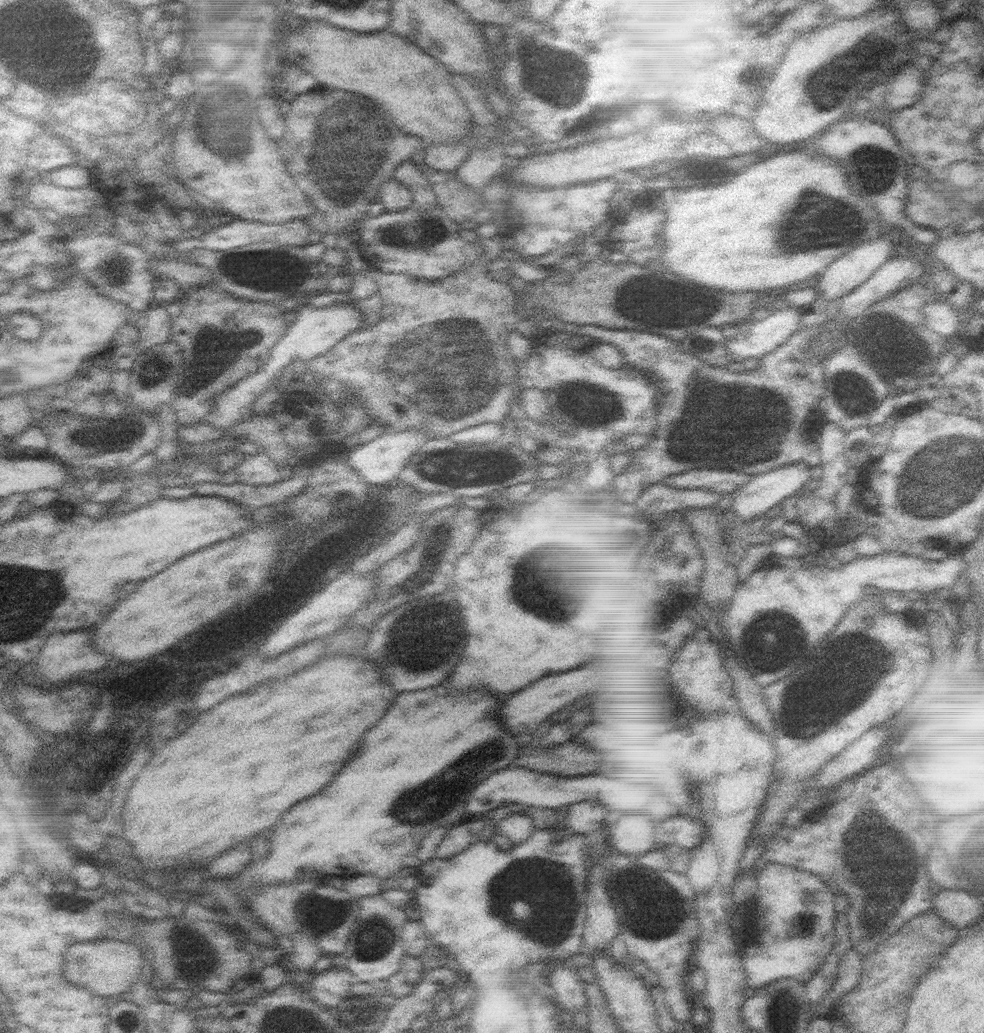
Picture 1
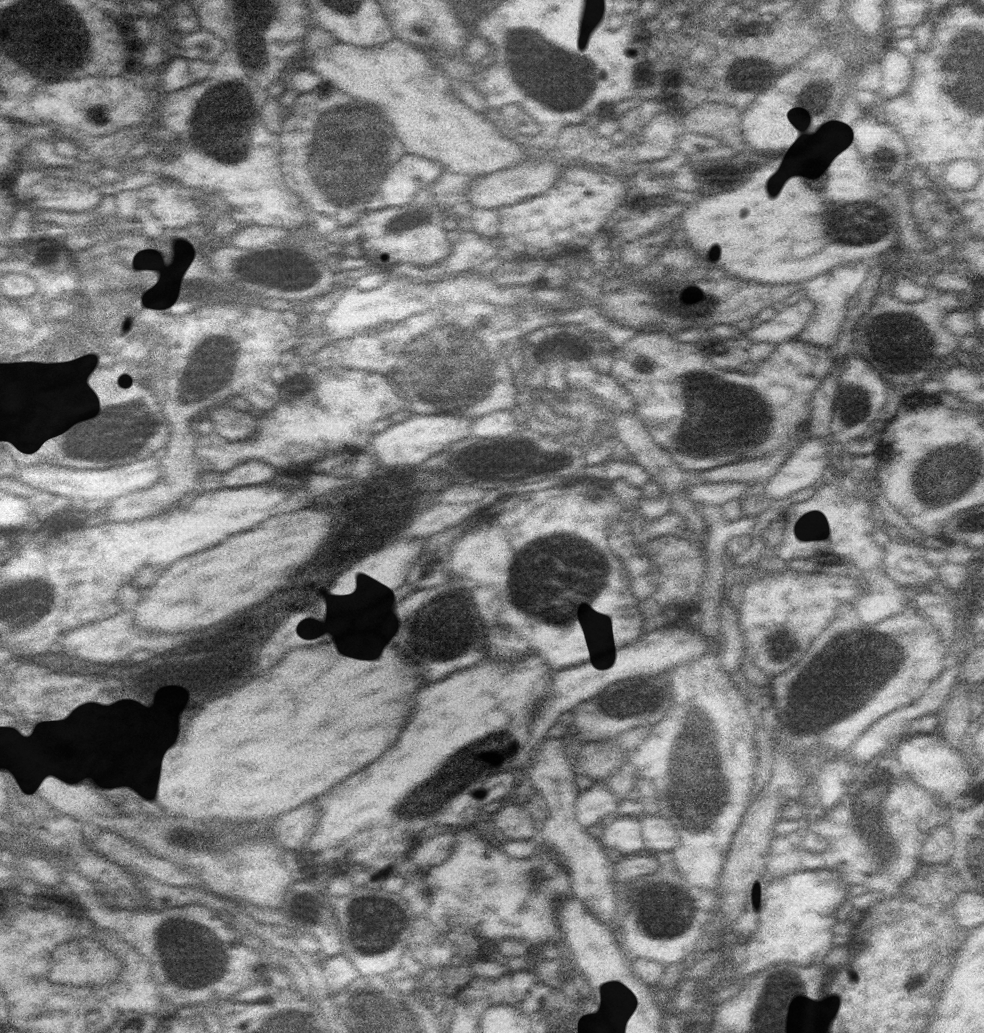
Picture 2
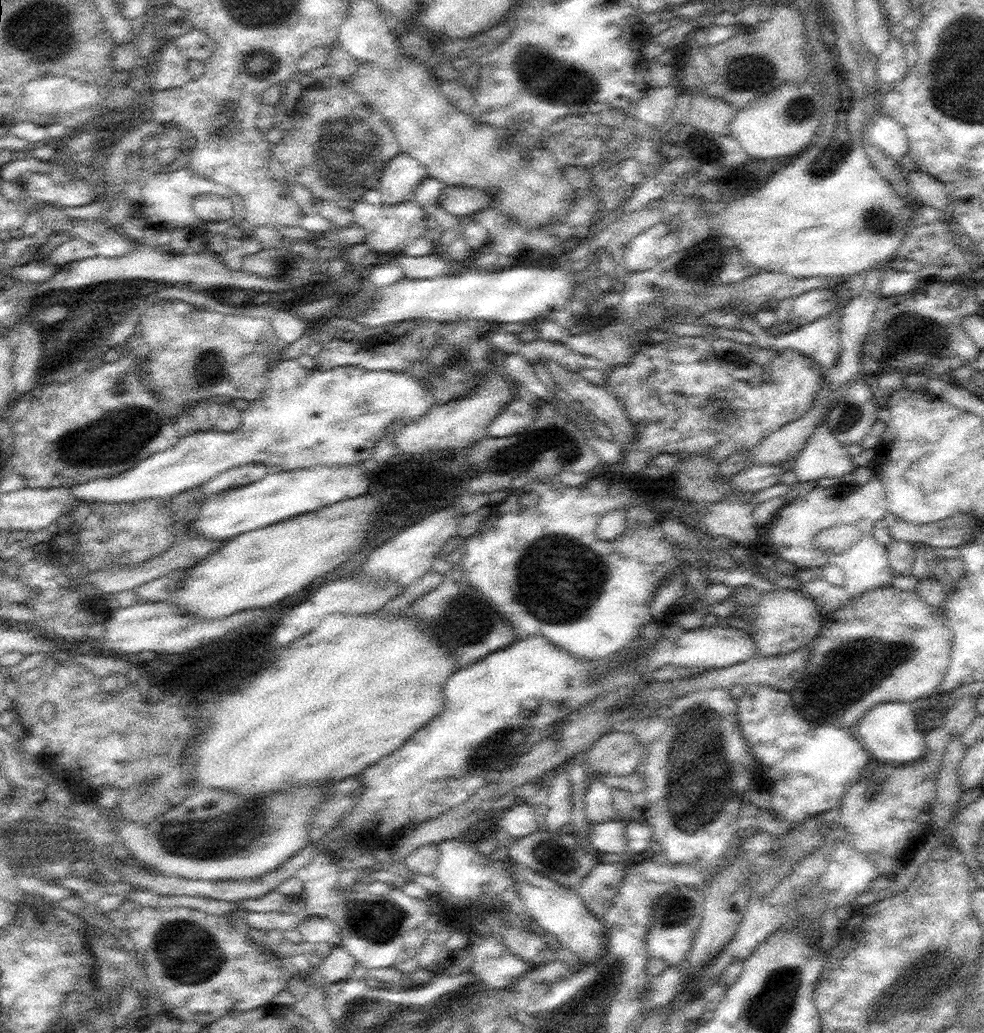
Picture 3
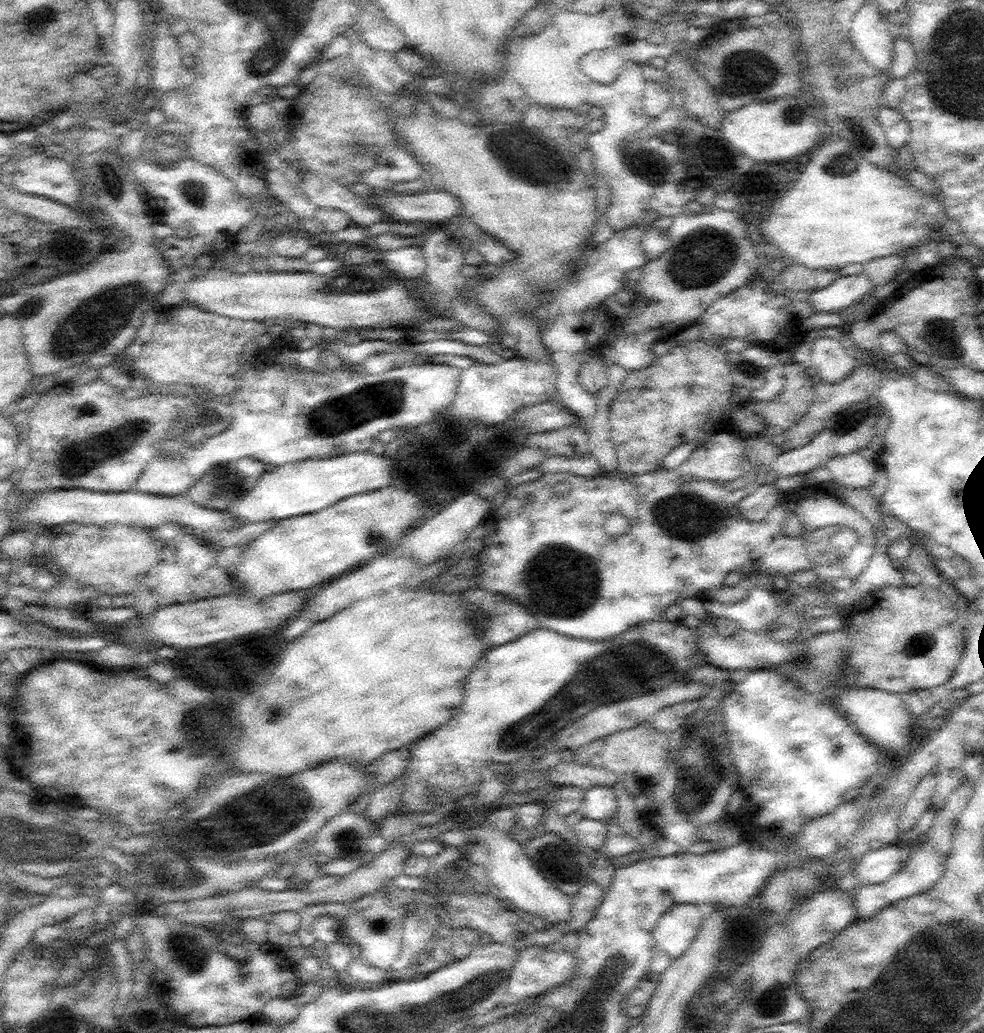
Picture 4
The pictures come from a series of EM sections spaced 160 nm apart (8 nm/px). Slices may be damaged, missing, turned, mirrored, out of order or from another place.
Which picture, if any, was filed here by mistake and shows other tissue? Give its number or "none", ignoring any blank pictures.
none

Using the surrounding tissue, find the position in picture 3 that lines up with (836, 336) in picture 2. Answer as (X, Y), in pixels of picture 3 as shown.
(836, 336)

